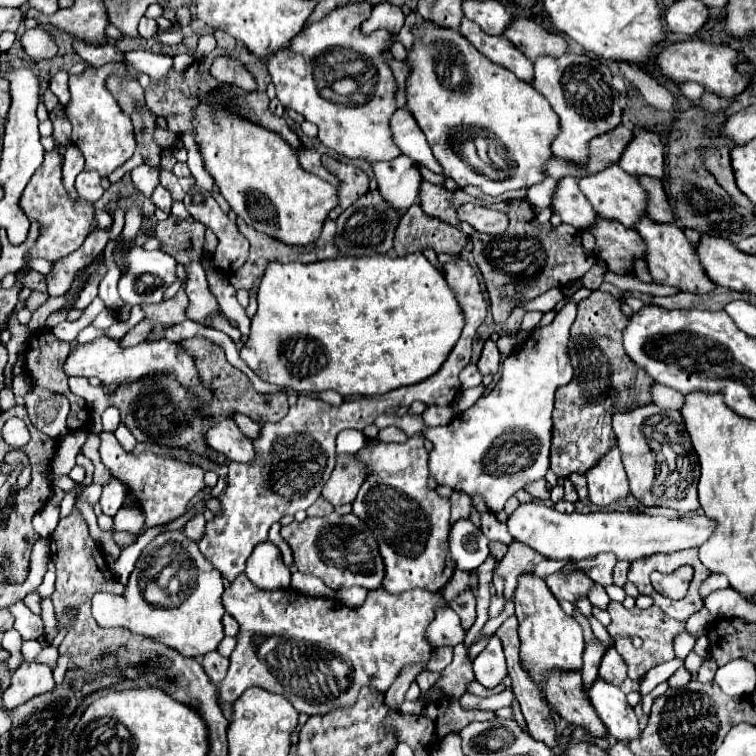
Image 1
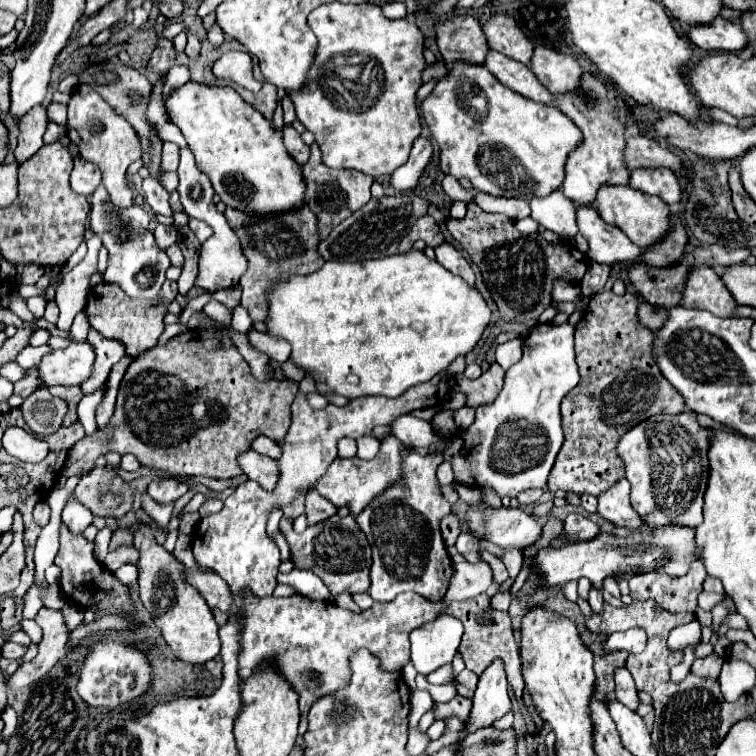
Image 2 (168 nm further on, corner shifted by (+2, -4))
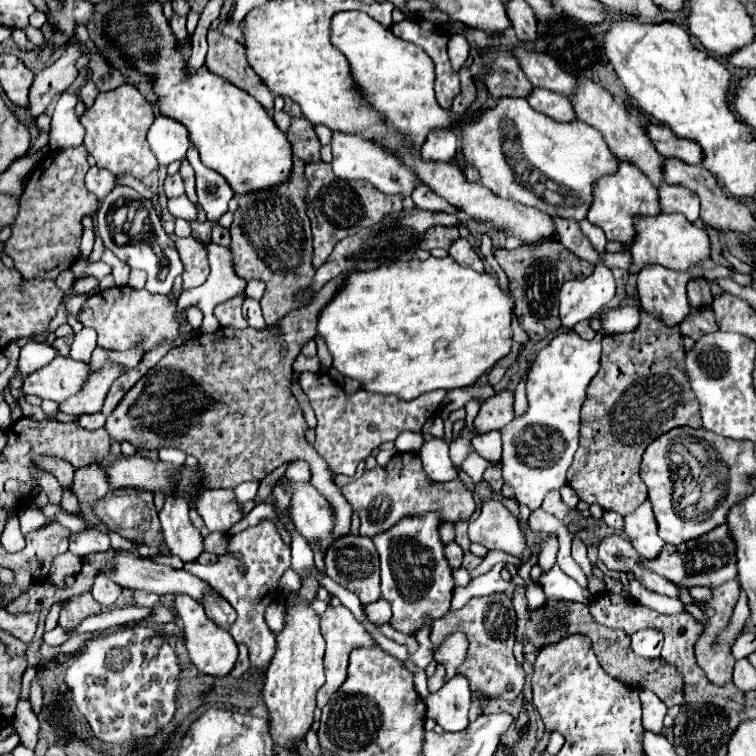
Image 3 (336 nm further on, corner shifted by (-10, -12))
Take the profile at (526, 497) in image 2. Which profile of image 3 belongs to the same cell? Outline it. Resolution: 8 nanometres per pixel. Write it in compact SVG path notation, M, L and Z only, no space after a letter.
M552 490L552 492L548 492L546 494L546 498L544 498L544 510L548 512L548 514L552 514L552 516L556 516L558 520L564 520L566 518L566 514L570 512L570 508L562 502L562 498L560 498L560 492L558 490Z

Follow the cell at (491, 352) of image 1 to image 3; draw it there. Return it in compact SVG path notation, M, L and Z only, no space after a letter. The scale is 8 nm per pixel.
M502 390L500 394L482 402L482 408L474 420L474 430L476 434L502 430L512 420L514 420L514 394L510 390Z

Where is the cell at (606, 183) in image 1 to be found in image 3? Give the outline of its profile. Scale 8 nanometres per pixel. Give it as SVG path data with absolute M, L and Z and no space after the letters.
M660 214L660 216L648 216L636 220L636 232L638 232L636 242L630 248L632 254L630 274L637 274L642 266L650 266L650 264L686 272L692 266L698 266L702 260L710 258L710 242L706 230L688 222L682 214Z

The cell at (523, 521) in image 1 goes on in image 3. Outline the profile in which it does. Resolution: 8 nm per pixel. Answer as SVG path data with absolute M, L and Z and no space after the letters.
M480 482L476 484L476 490L480 492L484 504L478 516L470 520L470 542L482 544L488 550L502 550L506 554L520 556L526 548L526 538L520 530L518 520L504 504L492 500L492 490L488 488L488 484Z

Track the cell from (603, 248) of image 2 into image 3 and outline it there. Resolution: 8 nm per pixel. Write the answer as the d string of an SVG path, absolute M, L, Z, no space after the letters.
M698 265L690 269L690 272L674 272L674 270L668 270L668 268L662 268L662 266L648 266L648 268L642 268L638 272L638 294L640 294L640 302L642 302L642 308L646 312L652 312L652 316L660 316L664 320L664 324L672 326L672 324L682 324L688 316L688 312L692 310L690 304L688 304L688 298L686 298L686 284L688 280L696 277L703 277L708 280L714 280L716 278L730 278L732 270L723 266L717 266L712 270L708 270Z

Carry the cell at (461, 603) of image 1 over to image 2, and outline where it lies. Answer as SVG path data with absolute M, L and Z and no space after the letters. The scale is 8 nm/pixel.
M480 594L472 600L464 600L464 602L454 602L450 608L446 608L448 614L452 614L454 618L462 620L464 624L464 638L462 638L462 644L460 644L460 652L462 652L462 658L466 662L466 668L472 670L474 674L480 674L494 658L502 658L504 660L504 666L506 666L506 674L508 674L508 684L512 686L514 694L516 694L516 700L520 704L520 712L526 720L526 728L528 728L528 734L538 738L542 728L538 728L534 724L534 720L530 718L526 706L524 706L524 700L522 700L522 692L524 692L524 678L522 678L522 672L520 672L520 656L518 656L518 644L514 640L514 628L512 628L512 620L510 620L510 614L508 612L494 612L490 606L488 606L488 594Z

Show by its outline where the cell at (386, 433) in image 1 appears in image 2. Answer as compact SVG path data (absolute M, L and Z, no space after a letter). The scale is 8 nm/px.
M386 436L382 438L380 444L380 452L376 454L376 458L372 460L360 460L360 458L336 458L328 472L320 478L320 482L316 484L316 490L320 492L320 496L324 496L326 500L330 500L334 506L348 506L352 516L356 516L358 512L362 512L362 508L374 498L378 496L386 486L390 486L392 482L396 482L400 478L400 440L396 440L396 436Z

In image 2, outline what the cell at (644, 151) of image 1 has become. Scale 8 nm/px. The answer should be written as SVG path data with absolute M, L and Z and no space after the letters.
M636 168L630 172L630 186L660 196L666 204L680 202L680 184L672 170L668 168Z

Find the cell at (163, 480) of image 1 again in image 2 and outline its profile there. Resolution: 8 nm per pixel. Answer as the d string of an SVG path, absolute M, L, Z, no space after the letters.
M160 478L160 480L152 480L148 484L148 494L158 504L170 504L176 498L184 496L188 490L190 490L188 484L184 484L184 482L176 480L176 478Z

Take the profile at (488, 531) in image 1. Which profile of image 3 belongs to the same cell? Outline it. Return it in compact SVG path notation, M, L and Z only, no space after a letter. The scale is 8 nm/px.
M432 438L424 442L418 456L424 464L424 470L428 472L428 476L432 476L434 482L448 482L458 478L458 472L448 454L448 444L444 440Z

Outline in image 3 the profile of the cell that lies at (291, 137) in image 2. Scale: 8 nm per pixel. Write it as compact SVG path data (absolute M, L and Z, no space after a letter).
M292 118L292 124L286 132L288 142L292 144L294 156L304 162L320 160L320 140L314 132L314 126L306 118Z

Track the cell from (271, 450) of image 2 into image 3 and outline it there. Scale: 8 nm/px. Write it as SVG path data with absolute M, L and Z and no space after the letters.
M296 460L292 462L292 466L286 470L286 476L290 480L296 480L296 482L308 482L310 480L310 468L304 460Z

